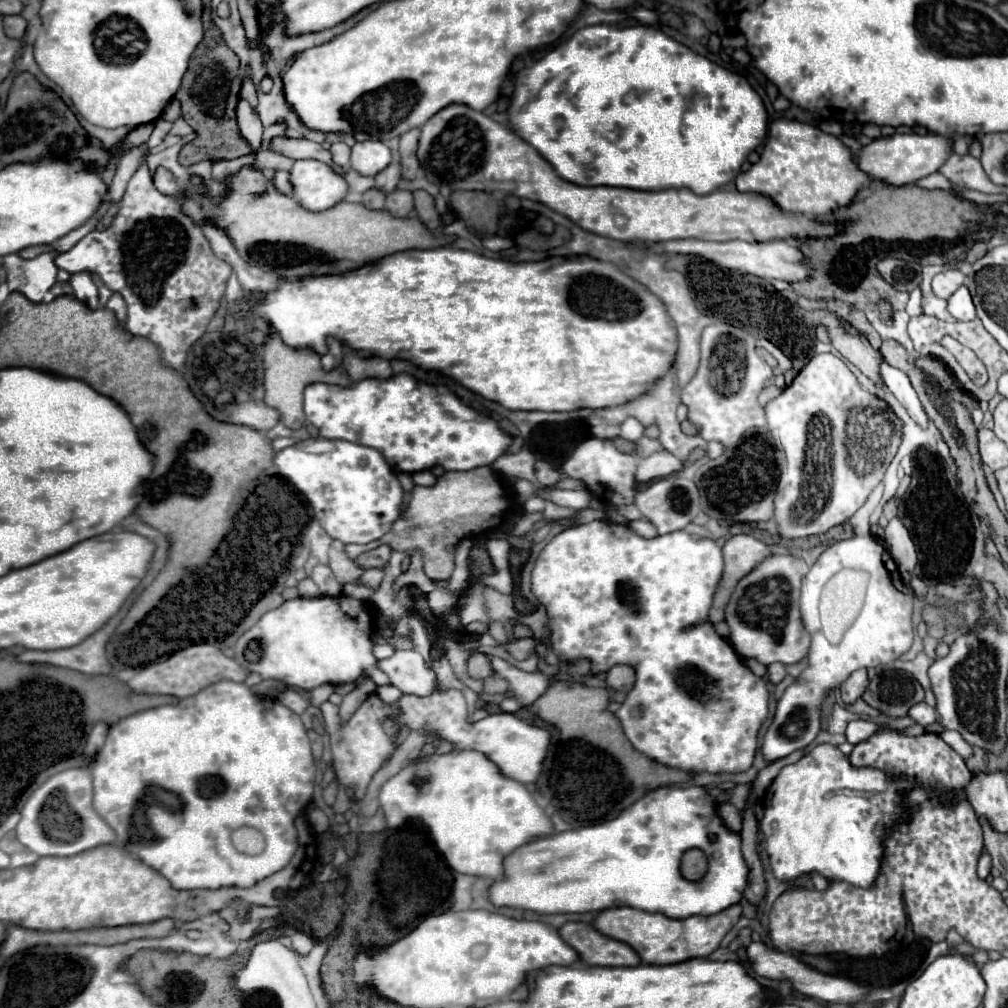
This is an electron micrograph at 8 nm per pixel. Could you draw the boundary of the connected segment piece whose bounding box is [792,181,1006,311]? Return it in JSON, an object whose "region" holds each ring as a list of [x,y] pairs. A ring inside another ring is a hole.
{"region":[[[870,181],[850,205],[832,211],[822,221],[838,225],[840,231],[826,239],[808,237],[796,241],[812,275],[806,281],[792,283],[792,289],[806,299],[840,299],[856,305],[856,309],[864,309],[878,299],[888,299],[896,311],[902,311],[908,295],[894,291],[876,269],[878,261],[892,257],[894,243],[904,247],[902,259],[924,265],[956,265],[966,259],[968,249],[976,241],[988,241],[994,235],[994,227],[1004,225],[1006,217],[982,215],[974,211],[970,201],[960,201],[948,191],[928,191],[916,185],[892,187],[882,181]]]}

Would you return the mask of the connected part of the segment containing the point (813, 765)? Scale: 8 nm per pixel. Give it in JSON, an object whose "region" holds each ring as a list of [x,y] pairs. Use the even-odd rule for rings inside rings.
{"region":[[[830,743],[816,745],[798,763],[784,765],[768,789],[766,809],[760,821],[762,833],[768,833],[766,851],[776,879],[794,881],[802,875],[820,873],[828,881],[846,881],[860,889],[872,887],[882,869],[884,843],[890,829],[910,821],[914,813],[914,807],[906,803],[912,789],[914,781],[906,775],[888,775],[874,767],[854,767],[848,757]]]}

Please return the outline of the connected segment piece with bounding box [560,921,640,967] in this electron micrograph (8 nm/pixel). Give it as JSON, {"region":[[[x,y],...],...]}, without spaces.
{"region":[[[566,923],[560,927],[560,937],[578,951],[580,959],[588,965],[602,967],[636,967],[640,957],[636,951],[616,939],[604,937],[588,923]]]}

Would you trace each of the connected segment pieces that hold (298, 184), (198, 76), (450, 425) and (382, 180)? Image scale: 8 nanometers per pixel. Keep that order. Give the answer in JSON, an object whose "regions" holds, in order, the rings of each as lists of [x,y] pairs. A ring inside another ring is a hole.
{"regions":[[[[316,159],[294,161],[290,169],[290,185],[290,197],[310,211],[330,209],[348,193],[348,185],[342,175]]],[[[206,37],[196,51],[190,57],[188,71],[182,79],[182,85],[176,93],[176,99],[182,103],[182,117],[184,121],[196,131],[202,145],[188,143],[180,153],[180,163],[190,165],[190,153],[196,155],[196,159],[212,159],[224,157],[234,159],[250,153],[248,143],[242,139],[236,123],[236,105],[240,101],[240,61],[234,51],[228,49],[224,41],[218,41],[218,37]]],[[[402,373],[392,379],[364,379],[352,383],[348,389],[340,389],[338,385],[312,383],[304,391],[304,413],[306,419],[320,431],[320,437],[326,439],[346,439],[352,443],[360,443],[372,447],[382,453],[392,471],[400,473],[416,473],[424,469],[432,469],[436,465],[452,471],[468,471],[482,465],[490,465],[496,461],[500,453],[506,453],[512,437],[506,435],[494,419],[480,415],[478,411],[466,407],[448,387],[444,385],[426,385],[418,383],[414,377]]],[[[396,163],[388,165],[374,179],[376,179],[376,189],[382,189],[382,193],[392,193],[400,181],[400,165],[396,165]]]]}

